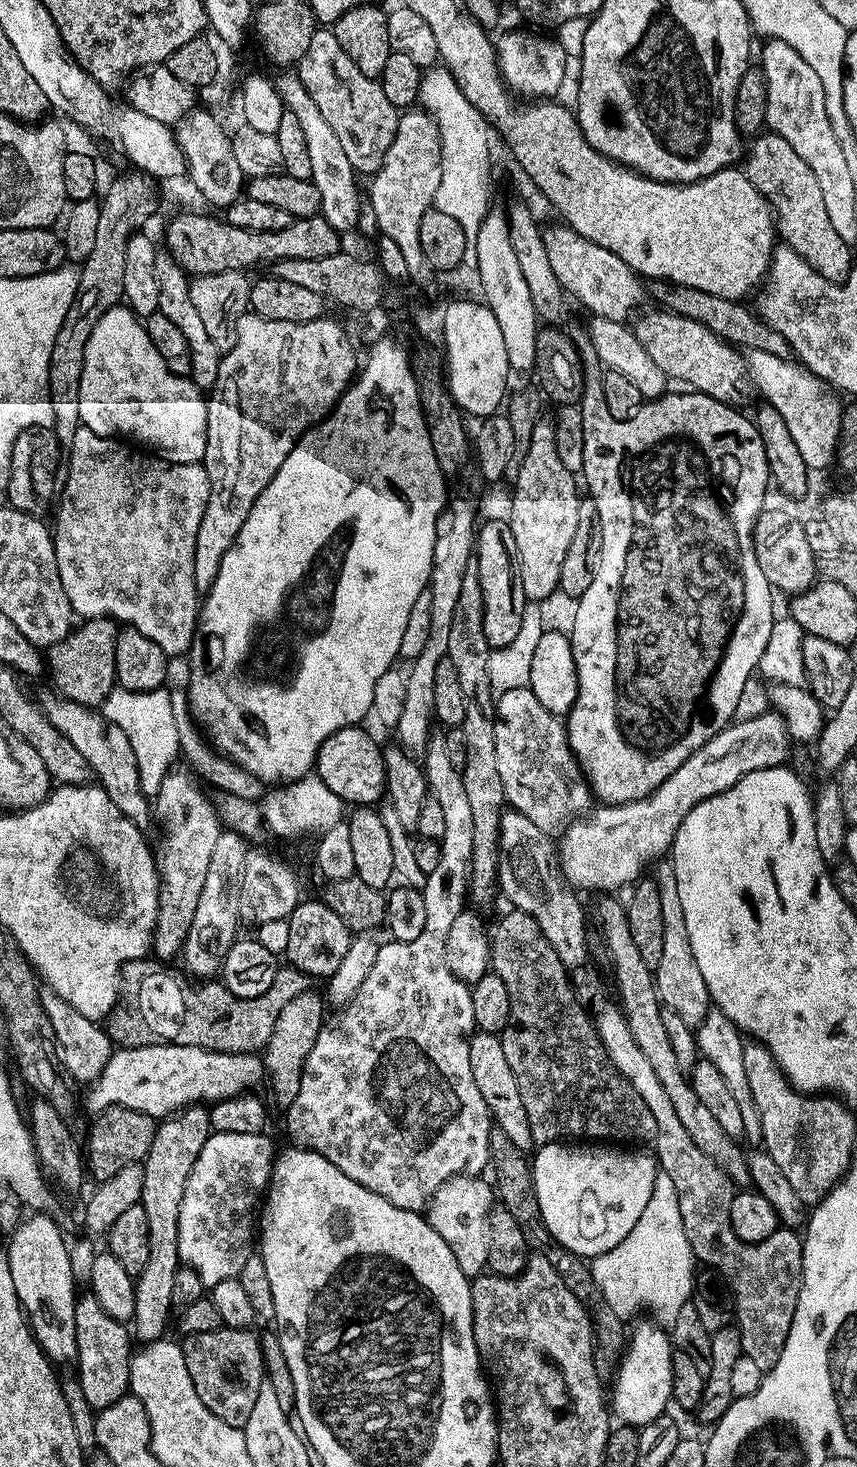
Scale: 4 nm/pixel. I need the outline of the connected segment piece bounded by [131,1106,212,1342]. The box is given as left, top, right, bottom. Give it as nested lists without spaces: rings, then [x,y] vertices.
[[[189,1106],[183,1112],[177,1112],[157,1123],[154,1142],[144,1155],[144,1177],[139,1204],[142,1210],[146,1210],[146,1226],[150,1229],[150,1259],[142,1274],[135,1277],[134,1314],[131,1323],[134,1325],[137,1341],[151,1342],[165,1335],[168,1311],[173,1311],[174,1308],[174,1274],[178,1274],[182,1266],[178,1254],[178,1212],[182,1207],[182,1194],[186,1191],[186,1180],[194,1170],[194,1162],[198,1162],[198,1154],[202,1154],[202,1146],[206,1146],[211,1132],[208,1108]]]

